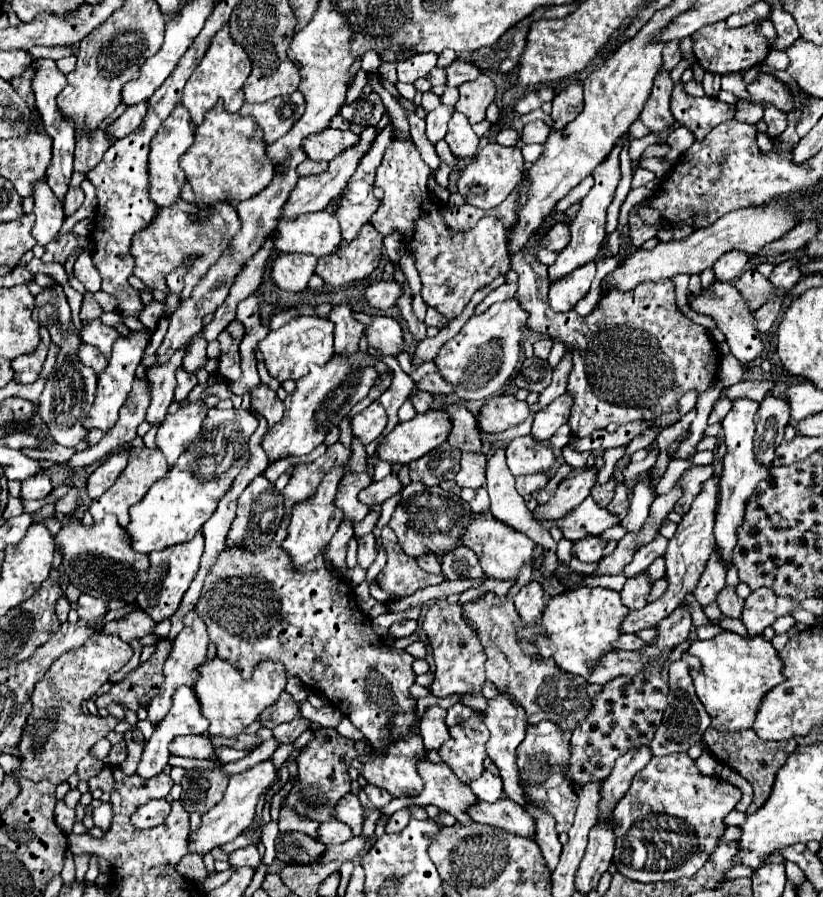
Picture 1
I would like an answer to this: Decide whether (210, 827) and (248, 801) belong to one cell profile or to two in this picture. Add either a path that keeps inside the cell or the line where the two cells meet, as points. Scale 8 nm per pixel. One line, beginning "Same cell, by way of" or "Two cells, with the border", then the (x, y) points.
Same cell, by way of (236, 811)

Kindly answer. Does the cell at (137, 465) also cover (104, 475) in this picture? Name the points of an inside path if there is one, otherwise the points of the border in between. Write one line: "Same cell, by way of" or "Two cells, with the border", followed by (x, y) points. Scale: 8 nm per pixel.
Two cells, with the border (93, 500), (108, 491), (120, 476), (120, 473), (126, 468), (128, 447)

